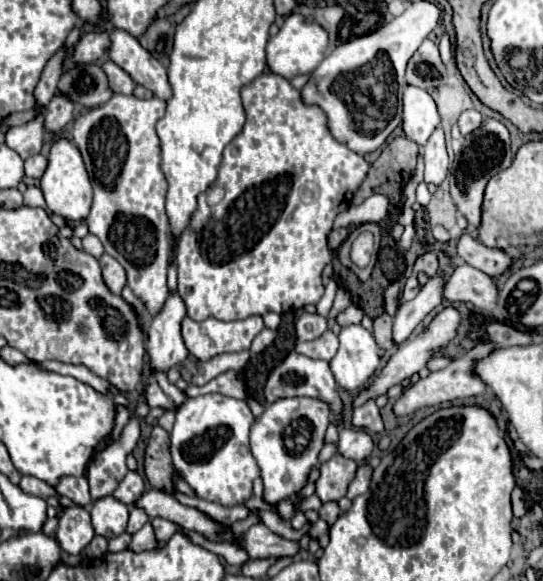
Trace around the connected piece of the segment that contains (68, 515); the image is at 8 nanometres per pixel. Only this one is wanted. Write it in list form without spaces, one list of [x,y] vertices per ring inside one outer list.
[[[69,505],[59,513],[59,527],[55,531],[57,543],[69,555],[79,555],[81,549],[93,539],[93,527],[89,519],[89,511],[83,505]]]

